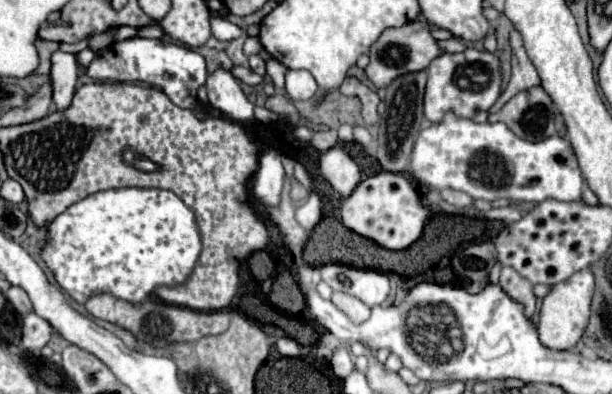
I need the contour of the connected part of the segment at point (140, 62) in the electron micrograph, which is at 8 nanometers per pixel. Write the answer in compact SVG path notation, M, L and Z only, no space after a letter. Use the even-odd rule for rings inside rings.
M126 39L106 49L100 49L94 61L88 67L88 77L96 81L124 81L136 83L144 81L148 85L160 87L172 103L184 109L192 109L196 105L196 91L206 81L206 63L202 55L192 51L190 47L166 43L160 39Z

